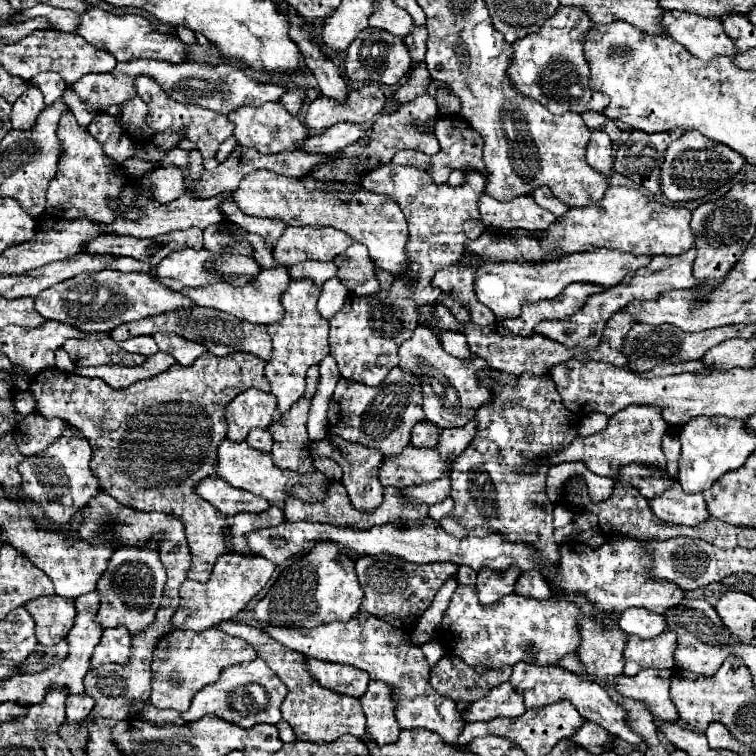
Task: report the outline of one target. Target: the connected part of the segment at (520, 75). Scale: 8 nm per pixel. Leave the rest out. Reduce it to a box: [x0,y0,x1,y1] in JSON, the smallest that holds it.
[507,6,609,114]

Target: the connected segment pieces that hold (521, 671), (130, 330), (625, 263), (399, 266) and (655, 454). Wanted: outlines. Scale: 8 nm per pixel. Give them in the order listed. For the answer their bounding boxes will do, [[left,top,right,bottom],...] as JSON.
[[509,662,643,746],[111,306,271,362],[475,248,651,320],[233,170,409,278],[547,404,669,480]]

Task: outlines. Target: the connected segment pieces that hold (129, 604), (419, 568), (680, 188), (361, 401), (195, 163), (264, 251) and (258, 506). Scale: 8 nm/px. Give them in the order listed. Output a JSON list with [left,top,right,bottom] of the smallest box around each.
[[95,534,165,636],[355,556,459,632],[659,130,745,202],[329,368,425,456],[187,150,205,180],[243,234,277,268],[193,478,269,516]]

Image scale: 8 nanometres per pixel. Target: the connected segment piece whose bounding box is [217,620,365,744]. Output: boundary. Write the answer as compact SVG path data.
M229 620L229 622L221 622L217 628L225 630L231 636L247 640L257 650L257 654L269 664L269 668L273 668L273 672L281 678L281 682L287 686L287 698L285 698L285 704L281 706L281 712L285 716L285 722L289 722L289 726L297 734L297 740L329 744L343 734L353 734L357 738L365 734L359 698L341 696L337 692L329 692L329 688L321 688L317 680L309 676L309 670L305 668L305 656L301 656L301 652L293 652L285 648L283 644L277 644L277 640L273 640L263 628L257 628L257 626L247 626L247 624Z

